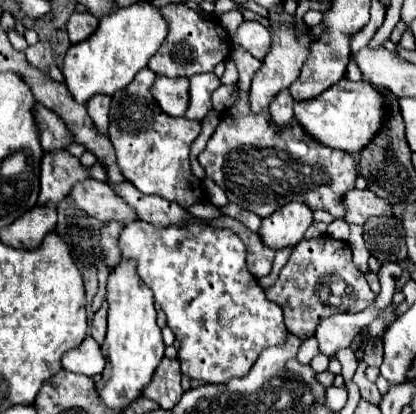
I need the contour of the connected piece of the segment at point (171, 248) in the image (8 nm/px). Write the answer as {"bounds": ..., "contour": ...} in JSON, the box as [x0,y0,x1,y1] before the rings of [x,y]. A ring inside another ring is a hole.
{"bounds":[118,216,288,384],"contour":[[[194,216],[180,226],[168,228],[134,220],[132,224],[124,226],[118,246],[124,260],[136,262],[138,276],[154,292],[154,300],[164,310],[168,328],[172,328],[176,340],[180,342],[178,360],[182,374],[206,384],[228,384],[232,378],[244,378],[264,348],[284,344],[288,330],[284,326],[282,308],[268,300],[264,288],[258,284],[252,272],[248,272],[244,242],[232,230],[212,228]]]}

